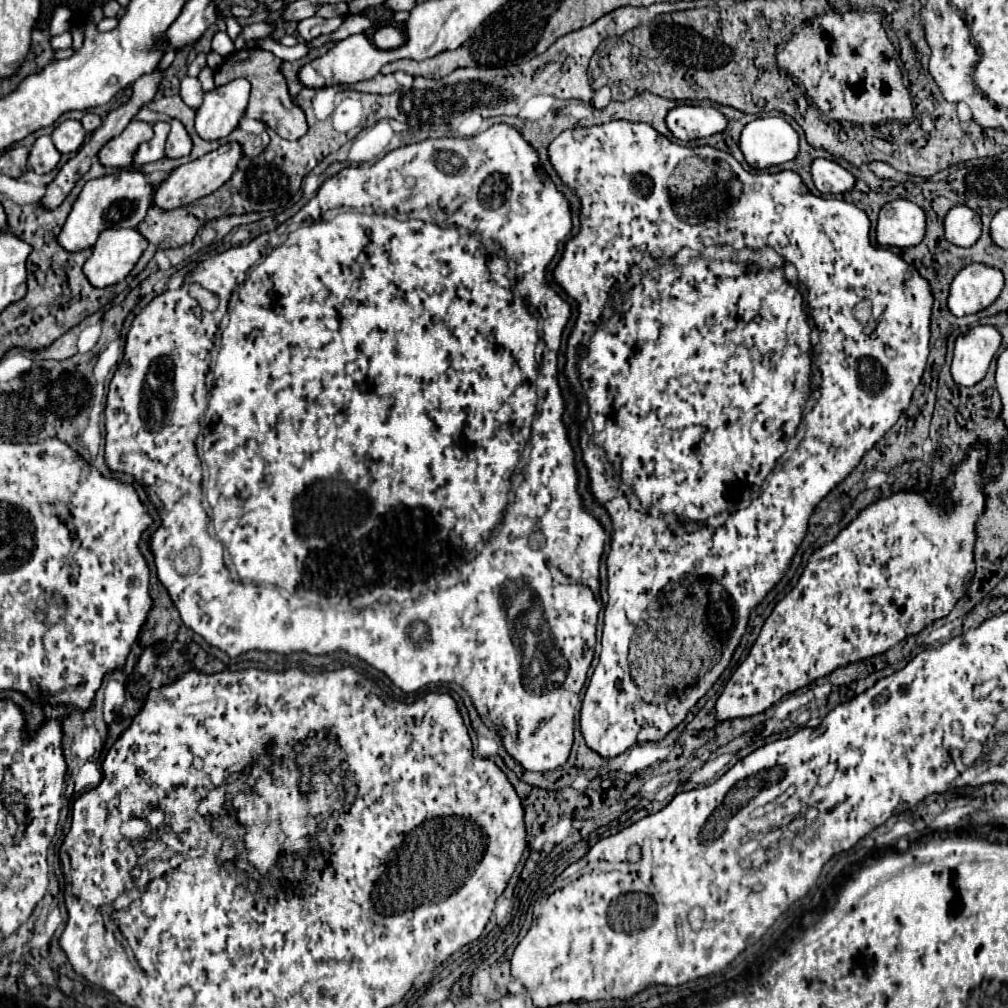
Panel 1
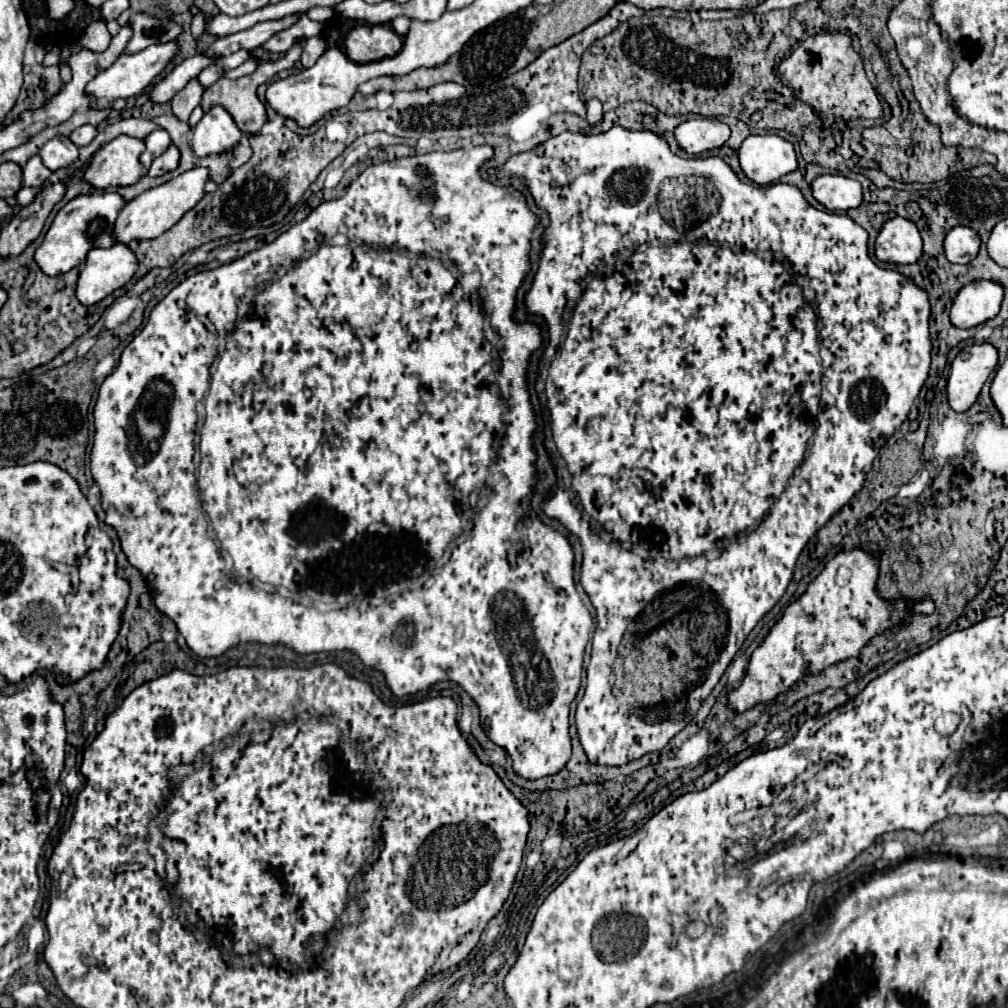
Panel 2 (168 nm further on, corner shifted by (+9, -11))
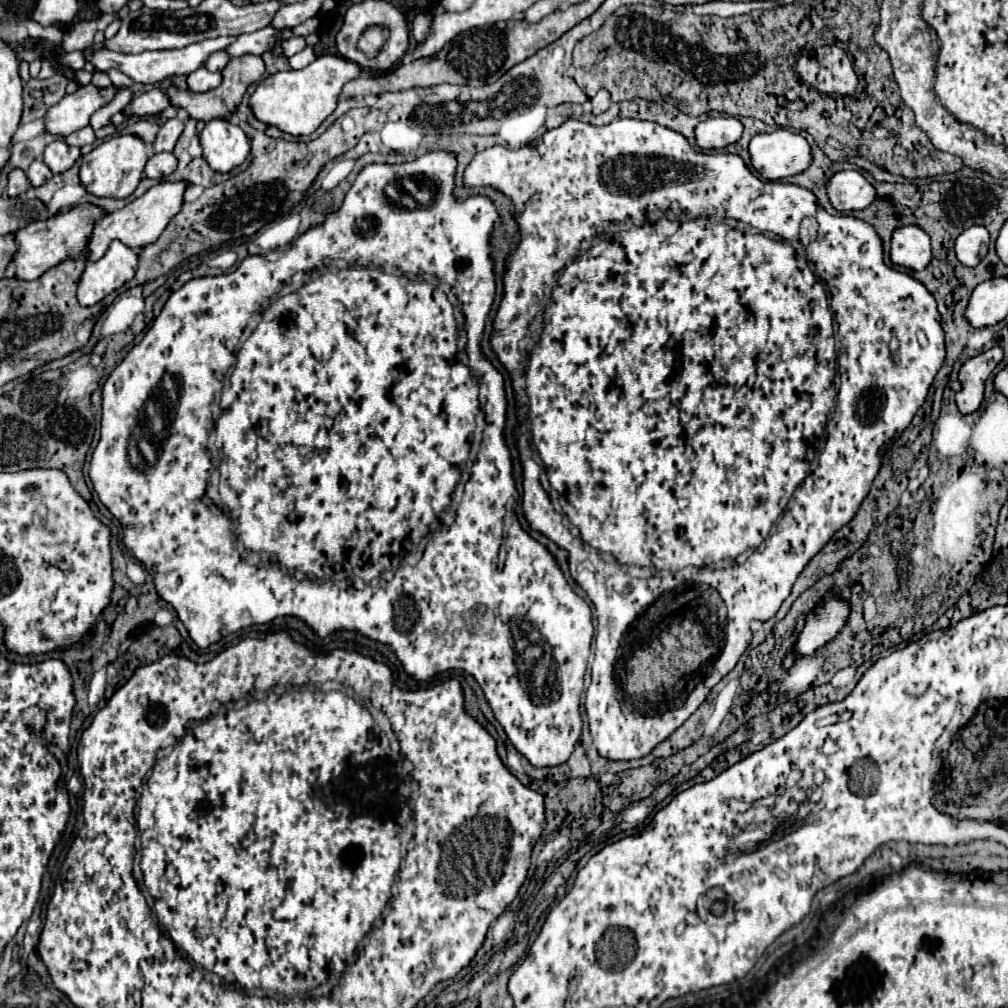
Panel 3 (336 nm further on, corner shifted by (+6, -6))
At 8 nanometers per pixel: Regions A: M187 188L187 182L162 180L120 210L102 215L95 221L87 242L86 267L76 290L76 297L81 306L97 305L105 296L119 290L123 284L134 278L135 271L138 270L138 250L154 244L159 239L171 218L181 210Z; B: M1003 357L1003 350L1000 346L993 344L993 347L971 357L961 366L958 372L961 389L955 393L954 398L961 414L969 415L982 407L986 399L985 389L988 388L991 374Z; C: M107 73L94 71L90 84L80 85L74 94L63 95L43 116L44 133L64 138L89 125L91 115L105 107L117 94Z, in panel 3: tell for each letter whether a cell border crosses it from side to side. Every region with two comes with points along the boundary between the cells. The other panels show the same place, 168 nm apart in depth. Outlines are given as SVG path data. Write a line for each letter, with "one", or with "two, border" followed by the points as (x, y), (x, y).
A: two, border (137, 250), (115, 239), (100, 258), (87, 262)
B: one
C: two, border (90, 82), (98, 89), (113, 87)

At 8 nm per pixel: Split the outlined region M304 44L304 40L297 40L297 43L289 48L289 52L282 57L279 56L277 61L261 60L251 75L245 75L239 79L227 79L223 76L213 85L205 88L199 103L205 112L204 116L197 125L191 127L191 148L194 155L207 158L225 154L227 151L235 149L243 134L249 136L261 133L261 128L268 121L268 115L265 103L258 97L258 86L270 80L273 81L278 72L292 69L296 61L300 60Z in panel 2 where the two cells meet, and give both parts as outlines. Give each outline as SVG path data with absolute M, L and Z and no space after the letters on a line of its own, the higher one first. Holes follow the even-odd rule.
M297 40L297 43L289 48L289 52L285 53L282 57L279 56L277 61L267 62L261 60L257 65L257 69L251 73L251 75L245 75L245 77L240 77L239 79L227 79L224 76L220 77L213 85L205 88L202 94L202 100L199 103L200 106L202 106L202 110L206 112L215 105L221 105L226 108L229 115L232 115L236 126L243 131L243 134L249 136L261 133L261 128L263 128L266 121L268 121L268 115L266 105L264 105L265 103L258 97L258 86L270 80L273 81L273 78L278 72L285 71L285 69L292 69L296 61L300 60L304 44L304 40Z
M221 105L206 111L191 130L191 148L200 158L218 156L235 149L243 136L232 115Z

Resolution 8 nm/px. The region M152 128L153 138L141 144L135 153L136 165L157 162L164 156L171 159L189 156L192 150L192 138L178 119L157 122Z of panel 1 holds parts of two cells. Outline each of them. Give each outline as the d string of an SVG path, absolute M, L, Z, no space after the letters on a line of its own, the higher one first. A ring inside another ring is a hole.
M178 119L170 120L170 126L164 156L171 159L189 156L192 150L192 138L189 137L185 126Z
M160 121L152 125L152 128L153 138L141 144L135 153L134 163L138 166L157 162L164 157L167 136L171 131L170 122Z

